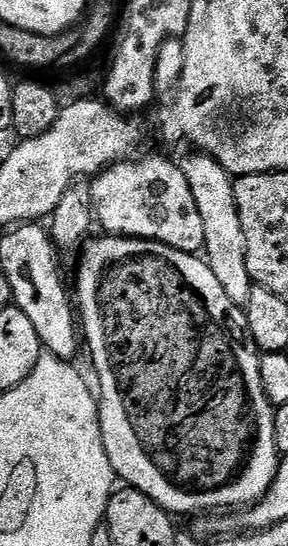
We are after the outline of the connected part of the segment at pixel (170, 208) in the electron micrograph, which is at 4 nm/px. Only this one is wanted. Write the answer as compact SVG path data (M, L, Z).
M159 154L131 161L120 160L94 175L91 195L98 225L100 222L111 236L148 238L186 254L199 254L203 249L201 214L197 212L193 192L189 192L182 165Z

